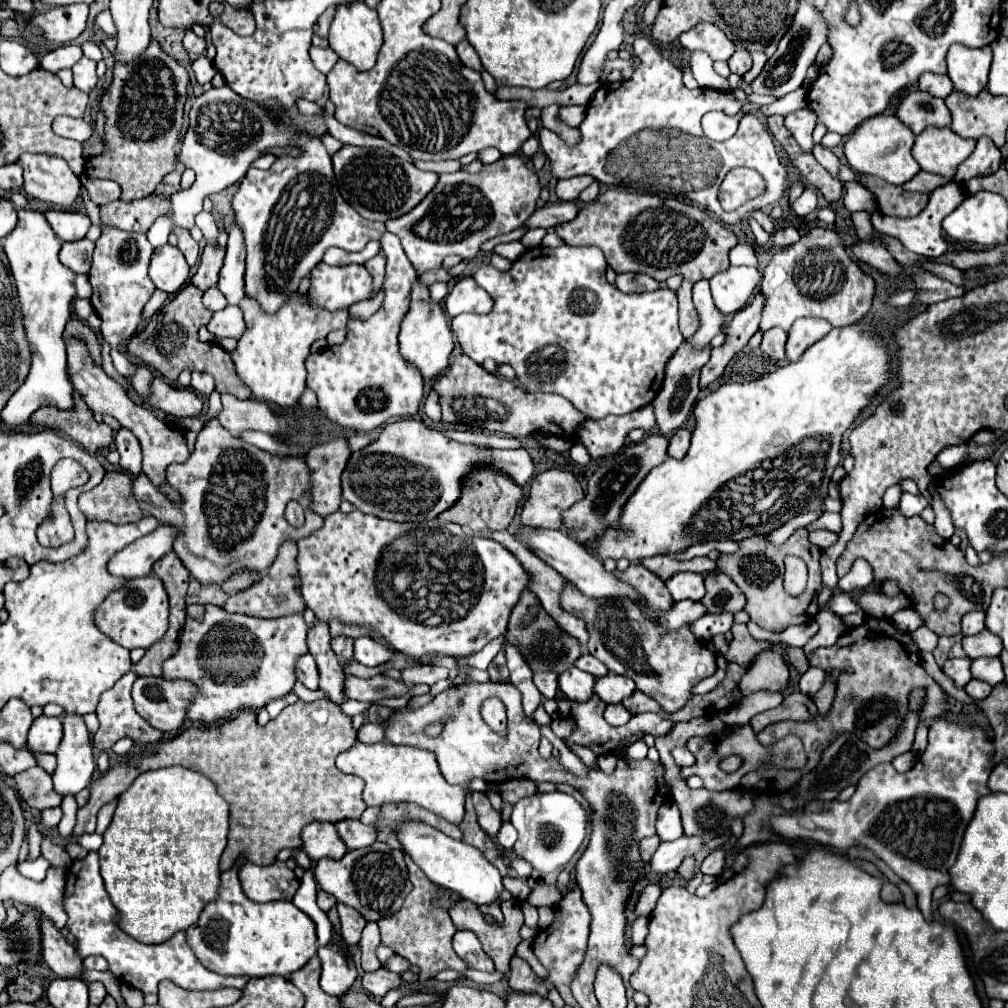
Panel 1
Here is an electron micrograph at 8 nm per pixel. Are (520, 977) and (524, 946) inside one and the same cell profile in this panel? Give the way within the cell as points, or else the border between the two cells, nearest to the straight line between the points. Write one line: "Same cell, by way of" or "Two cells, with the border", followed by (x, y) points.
Two cells, with the border (514, 956), (518, 956), (521, 959), (524, 959), (536, 971), (536, 974), (539, 977), (542, 977), (544, 980), (546, 980)

